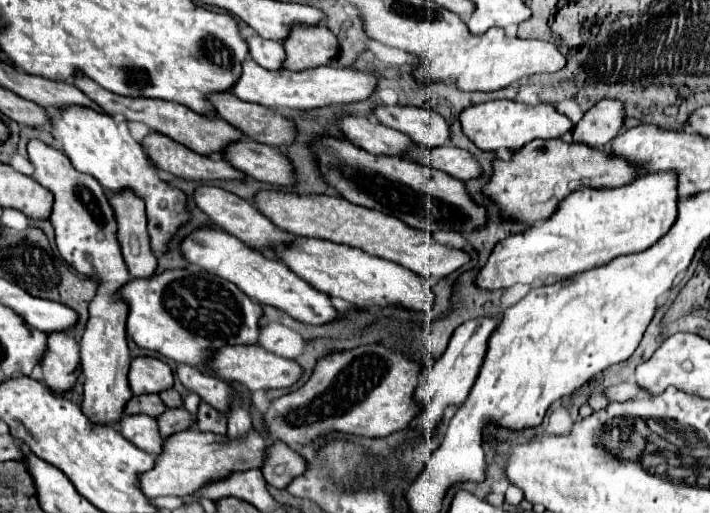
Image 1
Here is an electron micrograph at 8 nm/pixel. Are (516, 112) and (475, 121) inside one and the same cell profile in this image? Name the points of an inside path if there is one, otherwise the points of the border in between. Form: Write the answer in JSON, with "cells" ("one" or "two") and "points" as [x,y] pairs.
{"cells":"one","points":[[490,121]]}

